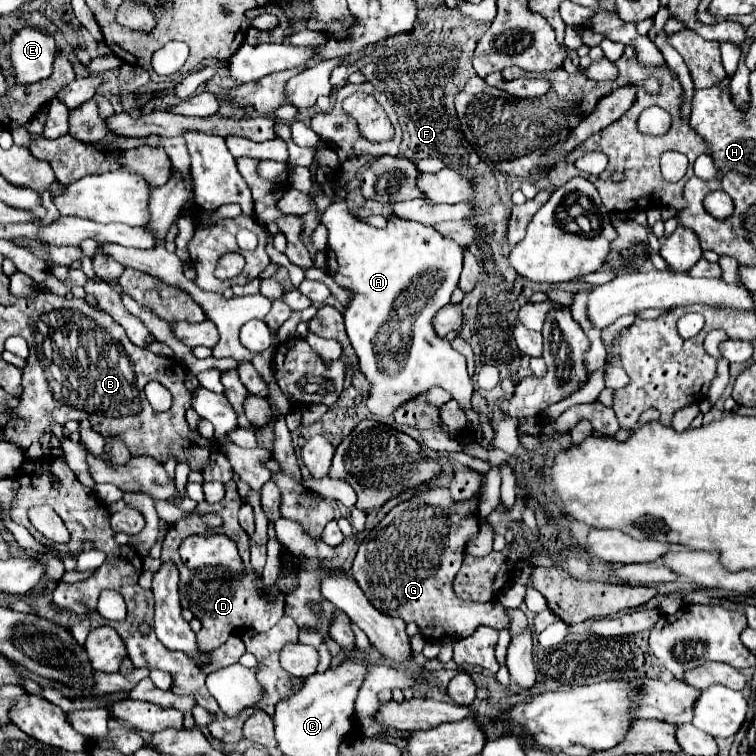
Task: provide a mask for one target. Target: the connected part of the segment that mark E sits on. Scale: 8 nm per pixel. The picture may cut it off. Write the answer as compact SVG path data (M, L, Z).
M26 27L14 33L8 43L8 59L12 63L14 79L18 85L36 83L46 79L52 71L52 61L56 53L54 38L45 30Z

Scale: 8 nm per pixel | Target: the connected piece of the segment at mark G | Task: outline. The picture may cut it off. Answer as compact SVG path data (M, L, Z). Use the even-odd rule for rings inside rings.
M428 487L412 499L398 503L360 543L352 563L352 575L368 601L384 615L416 621L426 639L444 635L468 637L476 627L508 627L508 615L500 601L464 603L452 591L454 571L464 559L466 541L478 533L478 497L470 501L448 499L446 489Z

